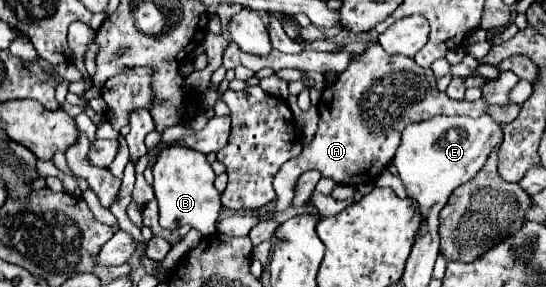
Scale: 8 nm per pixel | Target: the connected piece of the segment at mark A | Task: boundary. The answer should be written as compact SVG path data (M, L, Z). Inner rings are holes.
M369 41L367 45L369 45L367 51L363 55L357 55L355 61L347 67L347 71L341 73L331 87L323 89L323 97L317 105L319 129L311 145L305 147L299 157L287 161L279 169L273 181L277 193L273 211L264 216L241 216L239 213L234 213L217 222L218 233L229 237L247 236L251 228L259 222L268 220L271 215L291 207L297 179L309 169L319 169L323 177L331 177L341 185L371 183L381 173L381 169L385 169L387 163L395 157L401 133L409 123L425 121L435 115L479 117L483 115L483 111L491 111L491 117L495 117L495 121L499 123L511 123L521 111L519 105L487 107L483 99L471 103L453 101L435 87L435 75L431 69L419 67L413 59L405 55L387 55L377 41ZM329 91L331 91L331 101L329 101Z

